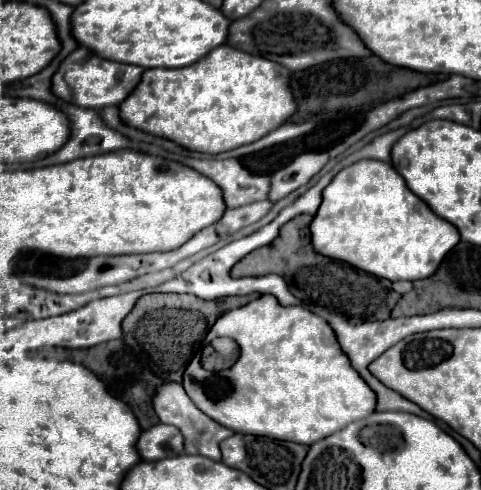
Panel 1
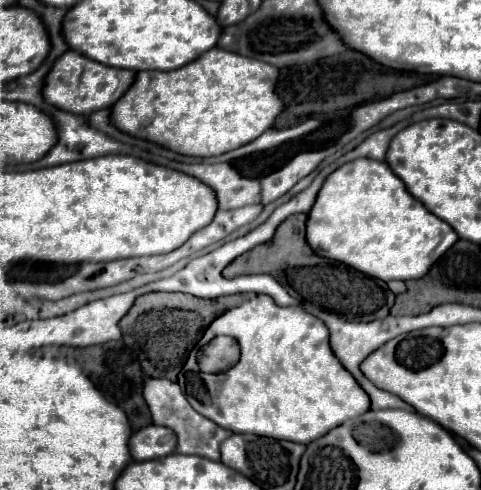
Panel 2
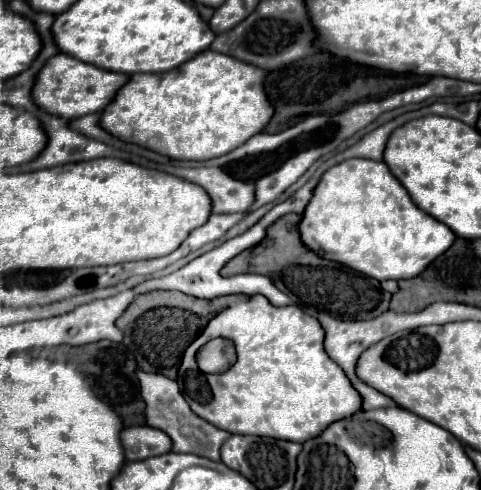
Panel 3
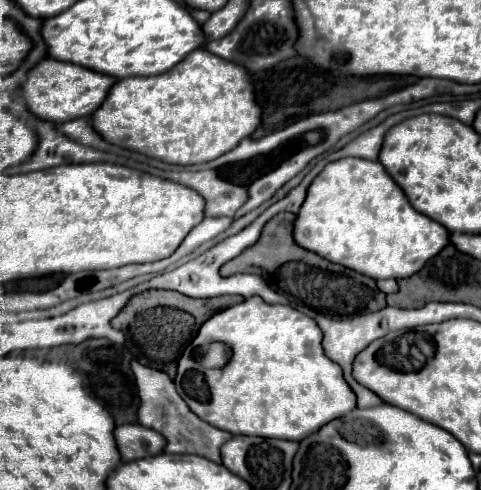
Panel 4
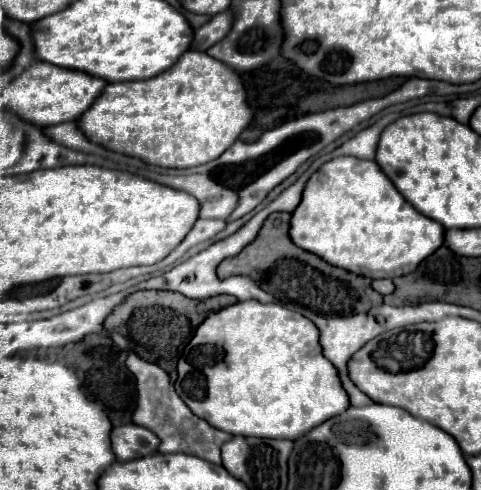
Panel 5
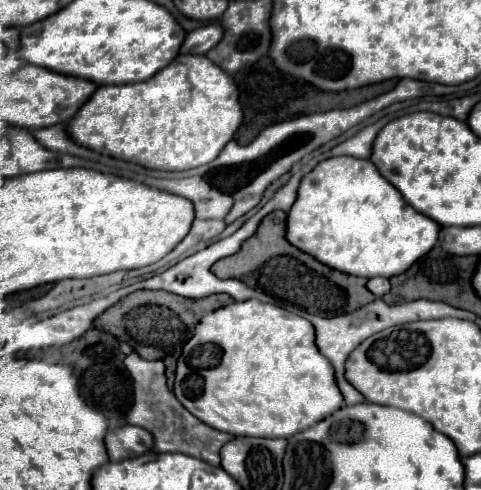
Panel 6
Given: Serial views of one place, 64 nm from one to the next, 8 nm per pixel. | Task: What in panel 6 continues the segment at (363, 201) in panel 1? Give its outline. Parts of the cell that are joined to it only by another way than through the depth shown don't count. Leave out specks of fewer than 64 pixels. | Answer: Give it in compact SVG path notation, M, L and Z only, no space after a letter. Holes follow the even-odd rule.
M338 156L320 162L300 182L296 204L288 212L286 238L322 264L364 278L404 274L438 242L440 224L404 202L370 160Z

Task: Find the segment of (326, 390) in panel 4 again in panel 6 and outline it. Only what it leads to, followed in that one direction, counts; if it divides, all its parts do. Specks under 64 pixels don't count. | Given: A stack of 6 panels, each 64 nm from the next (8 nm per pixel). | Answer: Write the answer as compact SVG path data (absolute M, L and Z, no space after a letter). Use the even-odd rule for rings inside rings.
M260 300L232 302L224 308L204 314L178 360L174 394L184 408L204 424L212 428L222 426L220 430L224 432L234 426L234 432L230 432L232 436L260 438L290 438L344 406L342 392L334 380L334 368L316 350L314 326L306 318L288 312L280 305Z

